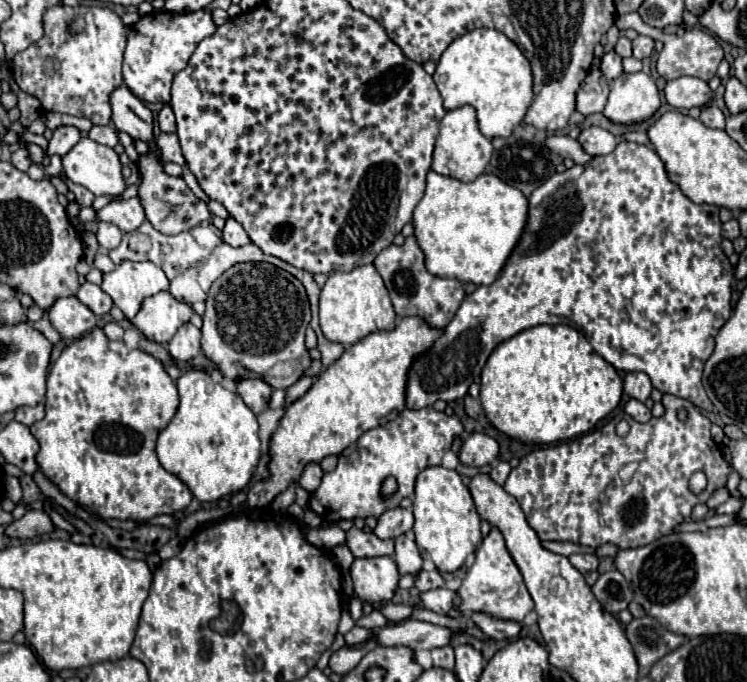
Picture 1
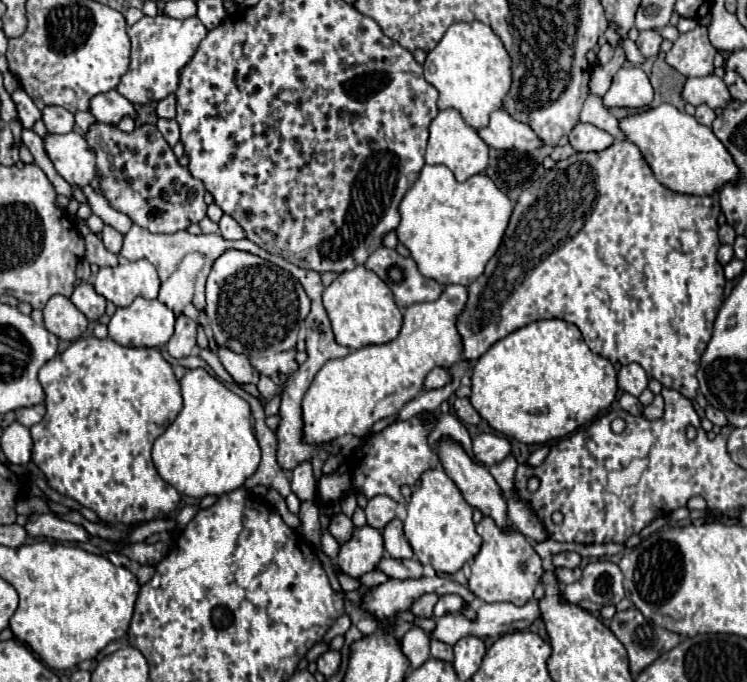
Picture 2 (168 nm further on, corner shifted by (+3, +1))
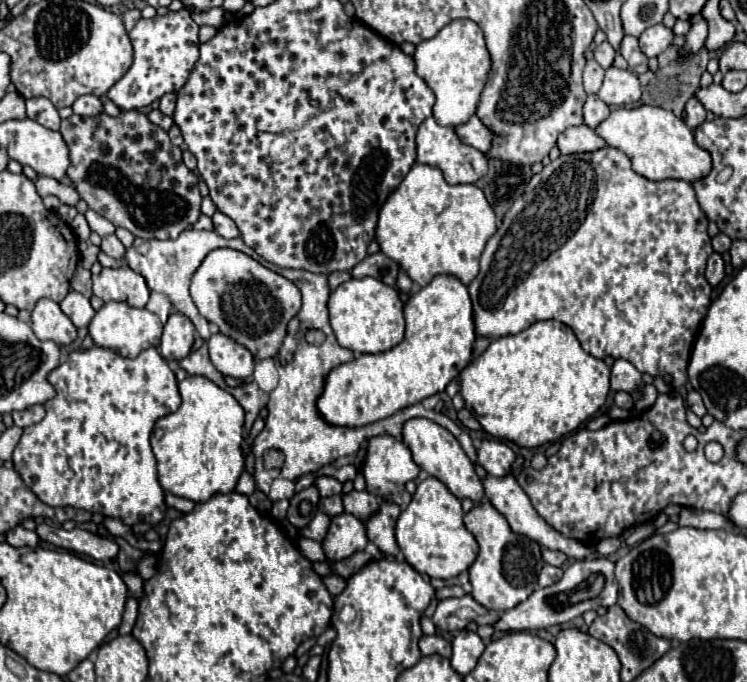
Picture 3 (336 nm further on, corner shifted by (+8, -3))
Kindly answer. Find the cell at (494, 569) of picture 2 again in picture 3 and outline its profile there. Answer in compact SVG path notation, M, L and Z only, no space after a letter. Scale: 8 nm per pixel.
M482 501L470 513L466 513L464 525L480 545L480 553L470 567L474 601L494 611L506 611L522 603L534 591L538 571L544 565L540 557L540 545L528 537L512 533L508 521L488 501Z

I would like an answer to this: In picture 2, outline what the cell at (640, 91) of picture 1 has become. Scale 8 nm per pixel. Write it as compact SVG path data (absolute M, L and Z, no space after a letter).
M621 67L613 81L609 91L603 97L605 107L629 107L639 109L647 107L653 101L653 87L649 83L647 73L641 67Z

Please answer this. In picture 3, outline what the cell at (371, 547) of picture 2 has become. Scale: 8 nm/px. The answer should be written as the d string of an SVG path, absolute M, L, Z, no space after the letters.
M350 513L332 517L328 535L322 543L326 559L330 563L344 561L352 557L356 551L364 551L366 545L368 545L368 537L366 537L366 525L362 521L358 521Z

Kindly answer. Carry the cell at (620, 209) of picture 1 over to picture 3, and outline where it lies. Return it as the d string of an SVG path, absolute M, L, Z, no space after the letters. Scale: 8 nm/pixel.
M604 147L592 153L578 153L578 155L560 155L552 163L548 163L538 175L532 177L532 181L526 185L526 191L514 201L514 205L504 215L502 225L498 231L490 237L486 243L486 249L480 257L480 273L474 277L474 281L468 285L468 293L474 307L474 325L476 325L476 337L496 339L504 335L514 335L536 321L556 319L564 325L568 325L578 341L582 343L582 349L598 359L614 357L614 359L626 359L630 361L640 373L648 373L652 377L670 377L672 387L680 389L688 381L688 361L692 353L692 345L696 339L696 333L708 313L708 307L712 303L712 287L704 277L706 259L712 253L712 243L708 235L708 217L698 205L694 187L686 181L678 179L666 179L666 181L648 181L646 177L638 175L626 153L614 147Z

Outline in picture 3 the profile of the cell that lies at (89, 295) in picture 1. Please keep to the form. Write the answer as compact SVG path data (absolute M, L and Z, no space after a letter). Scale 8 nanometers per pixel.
M70 291L68 295L66 295L66 299L60 303L60 307L62 307L62 311L72 319L72 323L80 329L80 327L88 327L90 325L90 321L92 321L92 317L94 317L94 309L92 309L92 305L90 305L90 299L88 297L84 297L82 293L78 293L78 291Z

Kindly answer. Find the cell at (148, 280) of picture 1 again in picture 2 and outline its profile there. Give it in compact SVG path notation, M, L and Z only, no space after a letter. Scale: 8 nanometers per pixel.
M139 259L135 263L103 267L97 273L93 287L115 307L127 307L135 297L157 299L159 277L157 269L147 259Z

